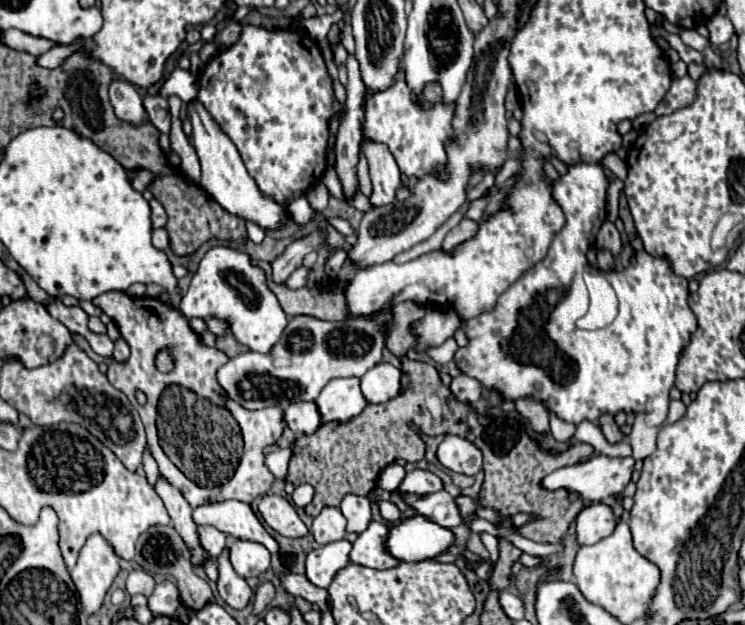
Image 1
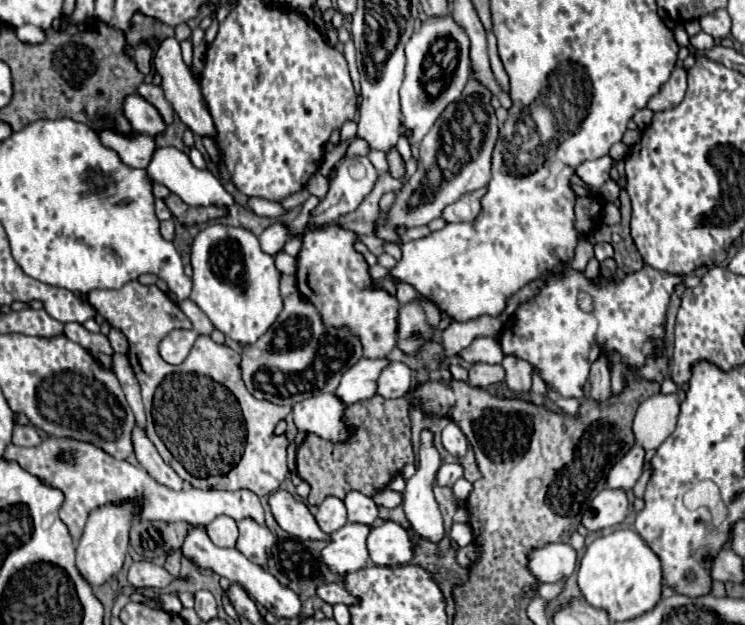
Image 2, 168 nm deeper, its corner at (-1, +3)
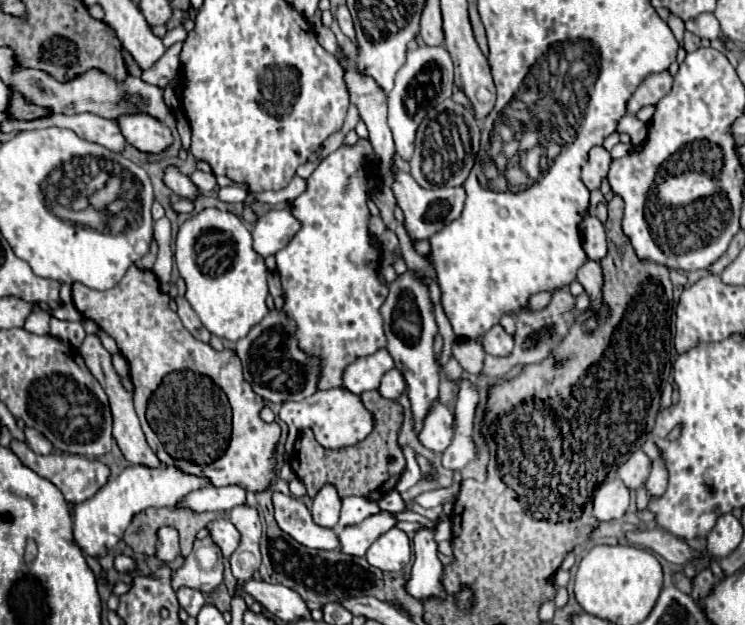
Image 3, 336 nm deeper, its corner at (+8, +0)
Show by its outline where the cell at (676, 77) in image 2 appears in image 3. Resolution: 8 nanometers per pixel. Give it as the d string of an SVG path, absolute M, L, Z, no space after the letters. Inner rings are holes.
M668 71L648 75L638 85L638 89L634 91L634 95L628 99L626 111L628 113L638 113L646 105L656 105L670 91L670 87L672 87L672 75Z

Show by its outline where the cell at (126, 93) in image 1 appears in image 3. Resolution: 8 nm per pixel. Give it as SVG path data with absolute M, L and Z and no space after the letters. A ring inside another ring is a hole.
M124 115L118 125L126 141L142 153L162 153L174 141L170 129L150 115Z

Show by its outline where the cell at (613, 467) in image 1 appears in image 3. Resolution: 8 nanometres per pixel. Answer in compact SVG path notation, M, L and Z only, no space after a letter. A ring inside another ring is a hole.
M636 451L636 453L618 469L618 477L626 483L626 487L628 487L630 491L634 491L634 489L640 489L640 487L646 483L648 475L650 475L650 467L652 467L652 463L650 463L648 455L646 455L644 451Z

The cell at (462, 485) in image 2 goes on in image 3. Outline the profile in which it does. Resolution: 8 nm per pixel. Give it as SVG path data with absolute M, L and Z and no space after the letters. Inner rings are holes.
M452 483L448 489L436 489L436 491L428 491L428 493L422 493L418 495L416 499L412 499L414 503L420 503L422 507L436 507L440 505L442 501L450 501L458 495L458 485Z

